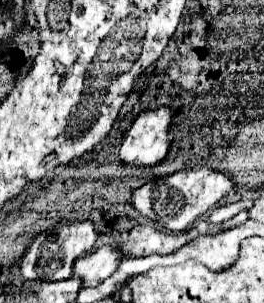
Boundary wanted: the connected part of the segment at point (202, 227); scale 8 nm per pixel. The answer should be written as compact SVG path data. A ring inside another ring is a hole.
M247 209L235 217L219 223L219 225L199 219L199 221L195 221L193 229L187 229L181 233L165 233L165 231L157 231L149 225L137 225L135 229L129 231L127 241L119 241L119 251L123 253L123 257L145 257L145 255L153 255L153 253L173 253L181 245L195 239L197 235L215 235L219 231L225 231L229 227L243 223L245 219L247 219Z

